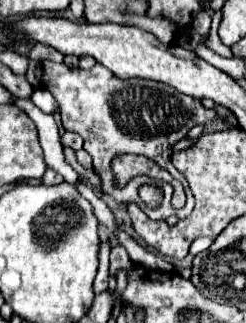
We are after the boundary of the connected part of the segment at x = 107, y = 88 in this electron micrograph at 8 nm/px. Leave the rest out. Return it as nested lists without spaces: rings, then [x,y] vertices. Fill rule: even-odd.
[[[42,61],[42,85],[56,97],[60,103],[60,117],[66,131],[74,131],[84,139],[84,149],[92,157],[92,169],[100,177],[102,193],[114,197],[114,201],[122,207],[136,203],[147,216],[155,221],[164,221],[170,215],[178,215],[180,219],[188,217],[195,206],[195,198],[190,191],[184,176],[172,165],[172,145],[188,135],[188,131],[198,123],[216,121],[216,113],[212,109],[202,107],[200,99],[188,97],[170,89],[168,85],[146,81],[146,79],[118,79],[110,69],[102,63],[96,63],[92,69],[68,67],[64,63]],[[122,153],[136,153],[154,159],[160,167],[166,167],[174,179],[178,179],[186,193],[186,204],[182,209],[172,207],[173,187],[166,182],[157,185],[162,189],[162,205],[158,209],[150,209],[138,197],[138,185],[146,183],[146,177],[134,177],[122,189],[114,187],[110,161]]]

